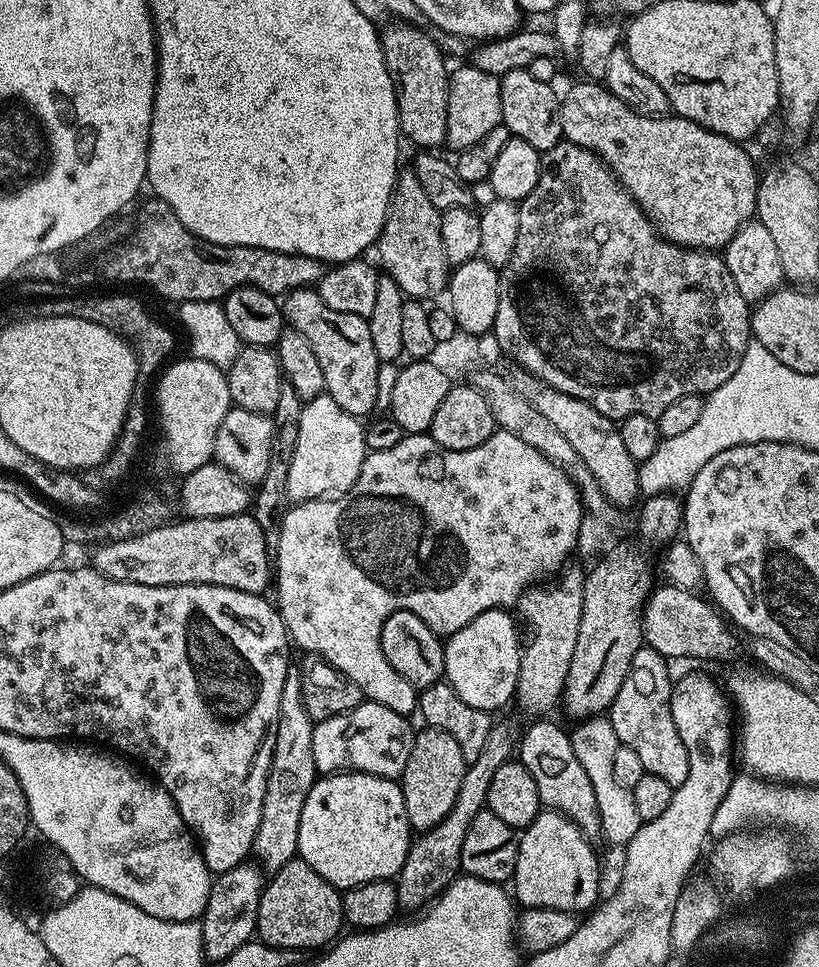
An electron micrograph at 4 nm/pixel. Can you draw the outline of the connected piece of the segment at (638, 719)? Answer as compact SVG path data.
M641 646L634 654L634 662L630 662L622 690L618 690L614 698L610 719L614 734L618 734L621 744L638 753L644 771L670 782L674 789L686 782L686 774L690 774L690 758L686 754L686 746L682 746L682 738L678 738L674 714L670 714L674 676L668 673L668 667L670 664L666 657L653 648Z

